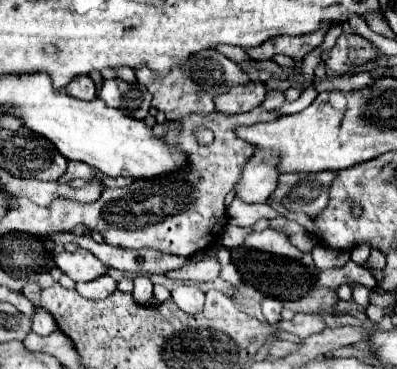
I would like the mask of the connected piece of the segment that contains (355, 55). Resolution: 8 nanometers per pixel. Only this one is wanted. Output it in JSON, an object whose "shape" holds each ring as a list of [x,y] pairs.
{"shape":[[[343,32],[337,44],[331,50],[323,52],[323,62],[337,74],[349,74],[357,66],[375,62],[379,56],[379,50],[369,40],[353,32]]]}

